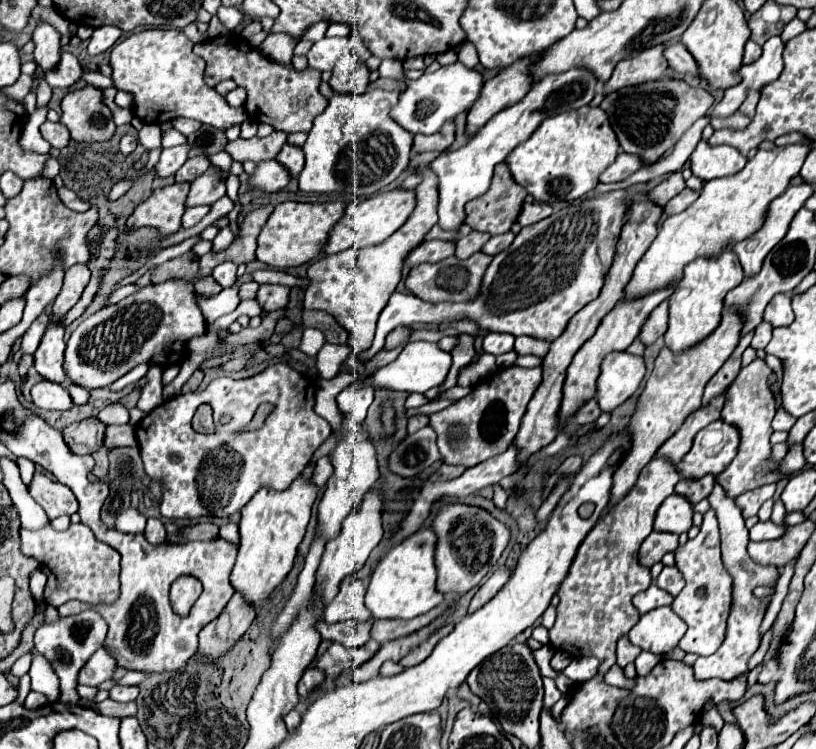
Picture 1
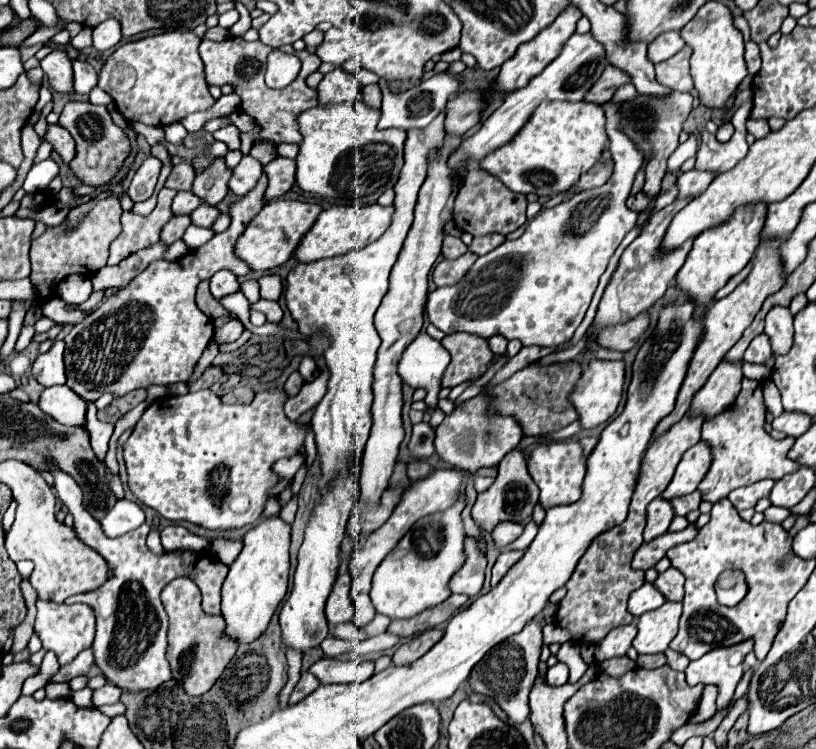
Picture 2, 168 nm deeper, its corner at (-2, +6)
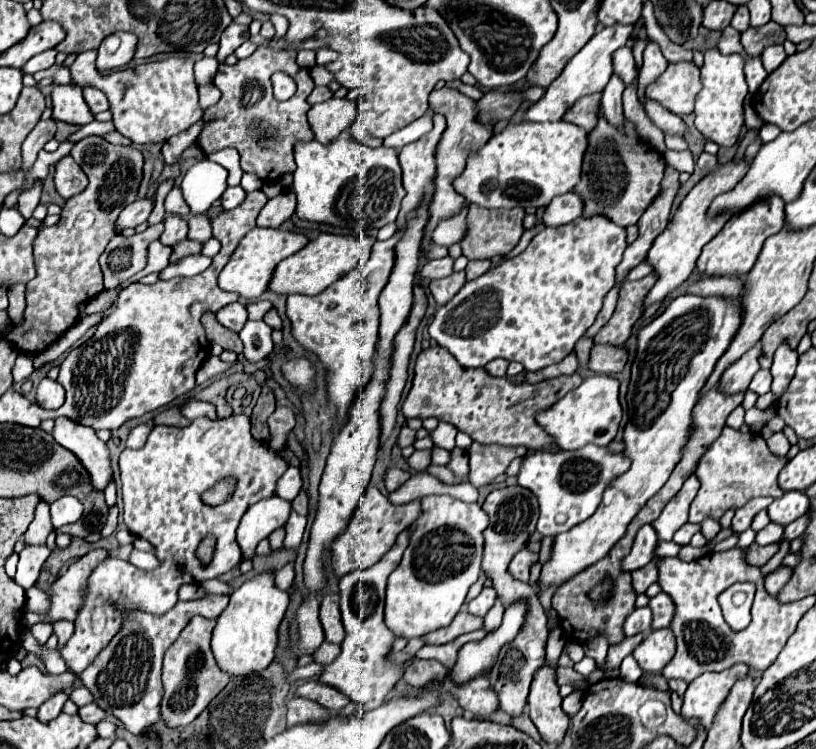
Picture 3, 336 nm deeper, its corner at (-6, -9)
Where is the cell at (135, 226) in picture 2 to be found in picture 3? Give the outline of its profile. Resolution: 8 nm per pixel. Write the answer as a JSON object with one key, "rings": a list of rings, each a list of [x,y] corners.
{"rings":[[[164,221],[148,227],[142,233],[134,233],[130,241],[124,241],[126,239],[124,235],[116,235],[108,243],[106,251],[100,257],[106,289],[118,287],[122,281],[130,279],[132,275],[136,275],[146,267],[148,245],[162,235],[162,227],[164,227]]]}

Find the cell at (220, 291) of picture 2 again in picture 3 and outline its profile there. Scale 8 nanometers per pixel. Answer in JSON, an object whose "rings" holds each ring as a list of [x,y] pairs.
{"rings":[[[236,301],[236,303],[230,303],[230,305],[222,307],[222,311],[218,311],[216,319],[218,319],[224,327],[228,327],[228,329],[232,329],[232,331],[240,331],[242,325],[246,323],[246,319],[248,319],[248,313],[246,313],[246,307]]]}

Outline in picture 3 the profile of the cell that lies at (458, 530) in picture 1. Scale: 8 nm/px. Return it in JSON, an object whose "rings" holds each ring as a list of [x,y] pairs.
{"rings":[[[484,587],[482,593],[480,593],[476,599],[472,599],[472,601],[468,603],[468,611],[470,611],[472,615],[484,617],[484,615],[488,613],[488,609],[492,607],[494,599],[496,599],[496,591],[494,591],[492,587]]]}

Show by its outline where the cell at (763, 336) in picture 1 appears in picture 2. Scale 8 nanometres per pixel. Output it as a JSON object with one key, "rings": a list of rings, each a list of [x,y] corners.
{"rings":[[[766,334],[756,336],[754,342],[750,342],[750,348],[744,354],[744,360],[750,364],[764,364],[772,356],[770,352],[770,340],[766,340]]]}

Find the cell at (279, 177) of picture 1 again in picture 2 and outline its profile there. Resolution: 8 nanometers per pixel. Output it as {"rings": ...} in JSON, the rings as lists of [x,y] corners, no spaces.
{"rings":[[[246,156],[234,168],[232,178],[228,182],[228,190],[234,192],[236,196],[244,196],[250,188],[254,188],[260,174],[262,174],[262,164],[258,160],[254,160],[252,156]]]}

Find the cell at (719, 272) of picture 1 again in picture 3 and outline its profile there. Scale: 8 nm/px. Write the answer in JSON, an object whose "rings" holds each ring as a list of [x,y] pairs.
{"rings":[[[770,197],[766,201],[760,201],[752,207],[748,207],[742,213],[732,215],[726,221],[726,225],[722,227],[722,231],[702,249],[698,263],[696,263],[698,273],[702,277],[722,277],[722,275],[742,277],[742,275],[746,275],[754,267],[764,241],[770,235],[778,233],[782,229],[782,225],[784,225],[784,203],[778,197]]]}

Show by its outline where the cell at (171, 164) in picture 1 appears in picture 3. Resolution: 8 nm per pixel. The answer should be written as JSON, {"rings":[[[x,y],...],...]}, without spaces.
{"rings":[[[152,197],[136,199],[134,203],[126,205],[124,211],[120,213],[118,221],[116,221],[116,231],[120,233],[124,227],[138,227],[140,223],[144,223],[148,219],[152,209],[154,209],[154,199]]]}

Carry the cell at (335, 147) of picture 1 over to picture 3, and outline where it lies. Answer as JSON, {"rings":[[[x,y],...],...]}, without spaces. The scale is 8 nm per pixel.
{"rings":[[[346,131],[326,145],[316,143],[316,139],[296,143],[294,155],[296,171],[292,191],[298,197],[296,215],[300,219],[346,227],[360,235],[396,221],[400,201],[406,195],[396,149],[366,147],[356,139],[350,139],[350,133]]]}

